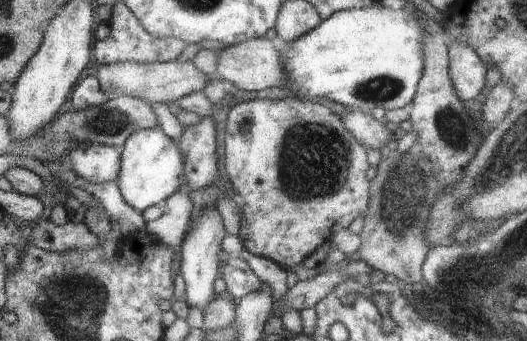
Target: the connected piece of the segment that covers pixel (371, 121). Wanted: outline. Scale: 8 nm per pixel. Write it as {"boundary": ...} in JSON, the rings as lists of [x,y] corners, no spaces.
{"boundary":[[[347,111],[340,116],[343,125],[360,144],[368,148],[378,148],[392,145],[391,131],[387,129],[385,121],[379,113],[362,114],[356,111]]]}

